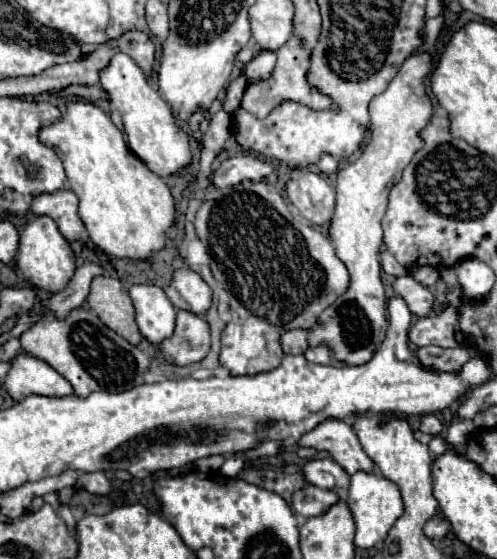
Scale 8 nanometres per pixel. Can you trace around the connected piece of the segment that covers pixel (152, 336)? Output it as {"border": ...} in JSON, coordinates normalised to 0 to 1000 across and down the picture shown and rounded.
{"border":[[[266,510],[262,531],[274,549],[274,574],[282,596],[306,614],[322,617],[350,596],[354,553],[334,524],[314,510]]]}

